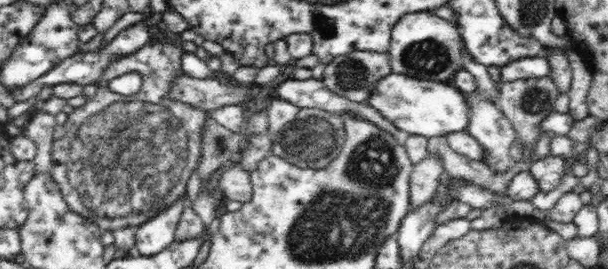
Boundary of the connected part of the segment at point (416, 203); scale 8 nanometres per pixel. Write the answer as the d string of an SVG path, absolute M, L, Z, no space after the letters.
M428 155L424 160L413 164L410 172L410 208L417 209L425 202L432 201L434 192L442 183L444 165L438 155Z

